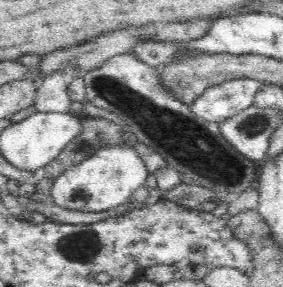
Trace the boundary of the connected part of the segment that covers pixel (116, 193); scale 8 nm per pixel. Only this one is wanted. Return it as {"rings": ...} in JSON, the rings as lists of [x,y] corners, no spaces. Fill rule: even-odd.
{"rings":[[[125,145],[117,147],[106,147],[97,152],[96,156],[91,156],[87,161],[81,162],[78,166],[67,169],[62,175],[59,175],[54,181],[51,189],[51,196],[59,208],[65,210],[79,210],[83,212],[103,212],[121,204],[131,201],[131,196],[140,187],[145,185],[145,178],[148,172],[139,159],[139,155],[134,149]]]}

